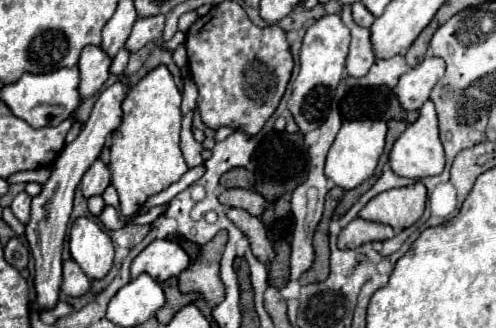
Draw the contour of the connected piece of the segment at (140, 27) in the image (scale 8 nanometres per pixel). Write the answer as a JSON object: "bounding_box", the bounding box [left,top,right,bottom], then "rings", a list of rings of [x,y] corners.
{"bounding_box":[124,16,164,54],"rings":[[[152,16],[152,18],[140,18],[134,22],[134,28],[124,44],[124,48],[134,54],[138,52],[146,42],[150,40],[162,40],[162,28],[164,28],[164,16]]]}

